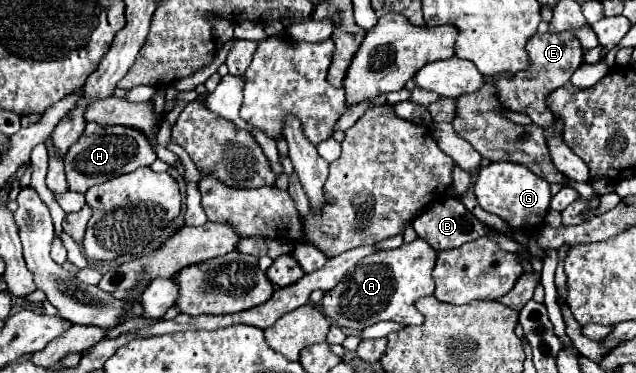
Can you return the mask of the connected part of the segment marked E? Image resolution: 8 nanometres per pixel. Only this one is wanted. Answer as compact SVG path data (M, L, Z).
M536 33L526 43L526 51L530 57L530 65L524 71L516 73L496 73L492 75L492 83L496 87L496 95L500 105L510 111L526 113L532 122L540 127L552 127L554 115L546 105L546 98L554 93L558 87L570 81L572 73L582 63L582 47L580 41L572 33Z

